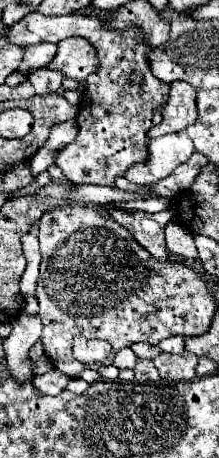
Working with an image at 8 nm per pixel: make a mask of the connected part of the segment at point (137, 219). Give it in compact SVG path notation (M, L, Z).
M110 208L110 216L122 224L132 238L146 248L154 258L160 262L168 262L166 242L164 242L164 228L166 224L176 218L174 210L162 210L158 214L148 212L122 212L118 208Z

